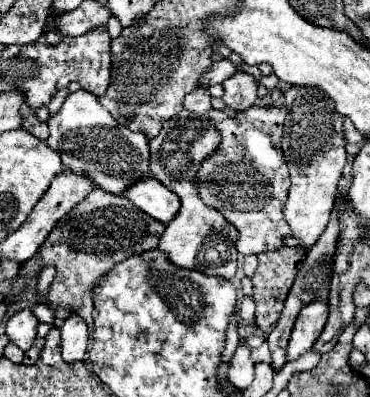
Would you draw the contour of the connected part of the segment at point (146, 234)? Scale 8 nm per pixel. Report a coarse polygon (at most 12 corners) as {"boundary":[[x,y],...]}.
{"boundary":[[93,189],[21,263],[53,265],[51,311],[77,311],[117,263],[165,225]]}

